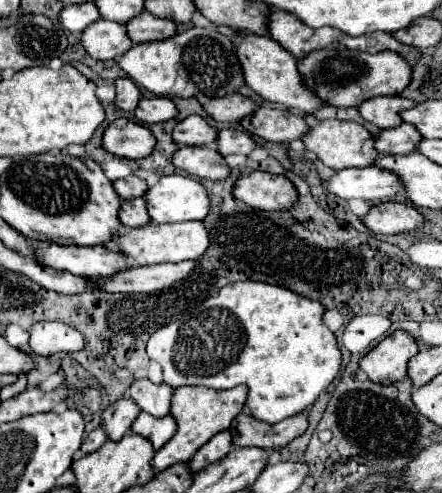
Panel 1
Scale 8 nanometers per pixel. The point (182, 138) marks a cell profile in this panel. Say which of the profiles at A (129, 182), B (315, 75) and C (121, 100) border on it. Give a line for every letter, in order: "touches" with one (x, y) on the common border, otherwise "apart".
A: apart
B: apart
C: apart

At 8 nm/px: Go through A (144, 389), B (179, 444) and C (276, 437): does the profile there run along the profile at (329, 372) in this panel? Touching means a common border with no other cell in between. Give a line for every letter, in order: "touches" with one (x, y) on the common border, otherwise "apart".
A: touches (168, 384)
B: touches (218, 389)
C: touches (269, 422)

